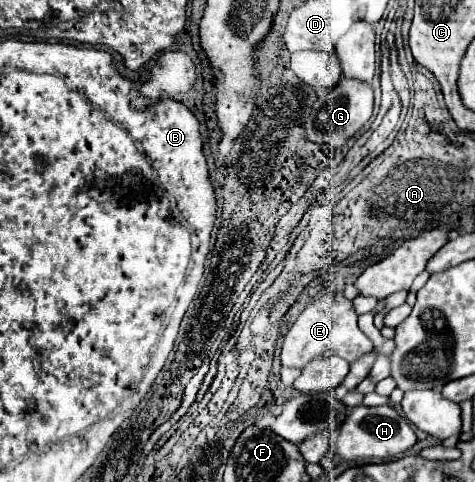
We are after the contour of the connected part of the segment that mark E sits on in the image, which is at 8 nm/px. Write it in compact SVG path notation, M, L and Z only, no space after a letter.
M343 291L325 293L313 299L297 317L293 327L289 327L283 349L281 349L281 365L283 367L305 367L317 355L333 355L345 359L347 363L355 363L363 355L373 351L373 343L357 325L357 311L353 303L343 295Z

